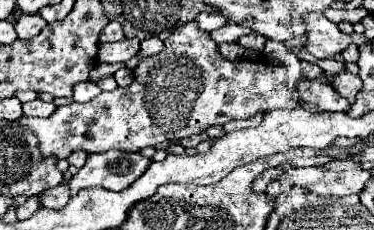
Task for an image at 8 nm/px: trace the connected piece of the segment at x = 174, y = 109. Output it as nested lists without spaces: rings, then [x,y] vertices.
[[[191,21],[183,25],[181,29],[175,29],[165,41],[163,51],[151,57],[139,59],[139,63],[133,67],[133,83],[125,89],[117,87],[111,93],[101,93],[99,97],[91,99],[89,103],[71,103],[67,107],[57,107],[51,117],[21,117],[19,125],[29,127],[39,137],[39,149],[41,155],[49,157],[55,155],[57,159],[69,157],[69,153],[83,149],[87,153],[105,153],[111,149],[119,151],[141,151],[145,147],[153,147],[157,143],[163,143],[167,139],[181,139],[191,137],[207,131],[211,125],[225,125],[233,119],[247,119],[255,115],[257,111],[273,111],[273,109],[293,109],[301,105],[307,111],[319,113],[319,111],[347,111],[349,103],[345,97],[341,97],[333,85],[329,85],[329,77],[323,79],[305,79],[297,77],[291,79],[289,71],[283,65],[269,63],[265,59],[261,61],[227,61],[219,49],[217,43],[209,37],[207,31],[201,31],[197,21]]]

